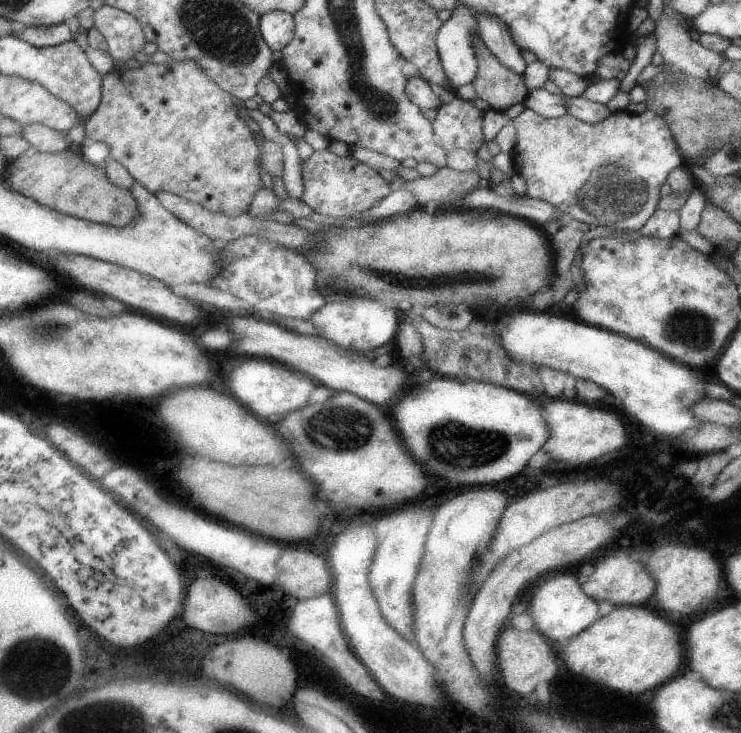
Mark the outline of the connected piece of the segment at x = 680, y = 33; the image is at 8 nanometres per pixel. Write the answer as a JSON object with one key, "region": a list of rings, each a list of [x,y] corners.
{"region":[[[661,12],[661,16],[654,21],[653,34],[656,56],[659,56],[661,63],[702,80],[718,74],[722,54],[706,50],[698,41],[692,40],[688,29],[667,18],[665,12]]]}

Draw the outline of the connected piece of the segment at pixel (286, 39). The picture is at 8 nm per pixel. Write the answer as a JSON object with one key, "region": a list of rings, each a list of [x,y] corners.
{"region":[[[286,11],[269,12],[261,18],[260,28],[269,46],[279,55],[287,44],[293,42],[296,30],[295,16]]]}

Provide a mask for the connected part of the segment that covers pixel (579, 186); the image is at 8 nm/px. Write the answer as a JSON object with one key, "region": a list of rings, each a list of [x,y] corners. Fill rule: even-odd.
{"region":[[[525,108],[510,122],[516,131],[510,157],[514,172],[525,180],[524,196],[547,202],[567,219],[590,228],[605,226],[616,231],[639,231],[657,209],[659,190],[669,172],[684,164],[665,120],[647,109],[640,114],[631,114],[624,109],[610,112],[601,122],[588,124],[567,114],[559,118],[542,118]]]}

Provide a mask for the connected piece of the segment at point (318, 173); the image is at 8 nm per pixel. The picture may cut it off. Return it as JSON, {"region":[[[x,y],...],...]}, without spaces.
{"region":[[[317,150],[309,160],[300,160],[304,193],[302,200],[315,213],[334,218],[352,219],[378,206],[392,194],[393,188],[379,174],[379,170],[357,162],[355,158],[339,157],[326,150]]]}

